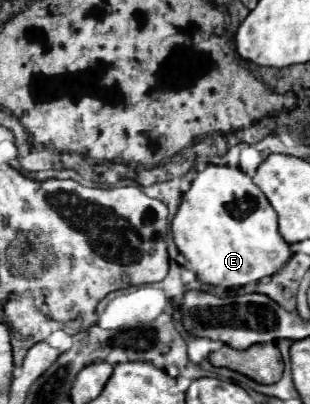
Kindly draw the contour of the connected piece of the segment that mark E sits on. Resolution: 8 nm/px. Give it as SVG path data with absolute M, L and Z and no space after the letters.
M207 165L203 171L199 171L191 183L191 189L183 195L179 211L171 223L171 231L179 253L185 257L185 267L195 271L205 283L227 289L243 287L275 275L291 257L289 243L285 243L277 229L277 213L253 179L237 167Z

